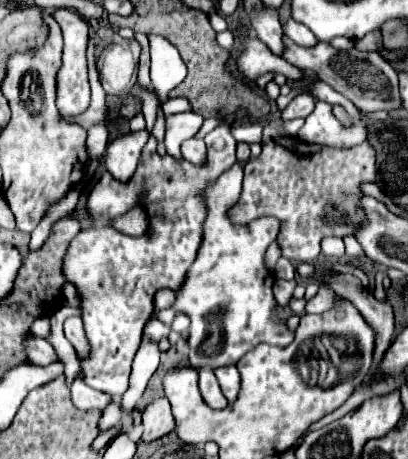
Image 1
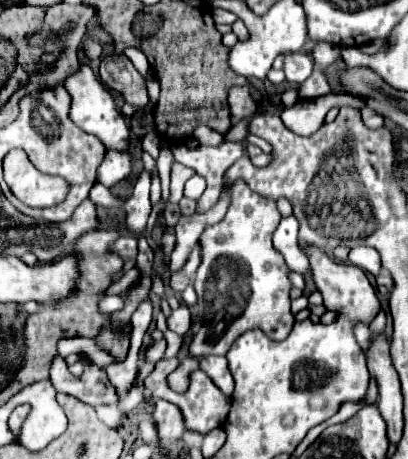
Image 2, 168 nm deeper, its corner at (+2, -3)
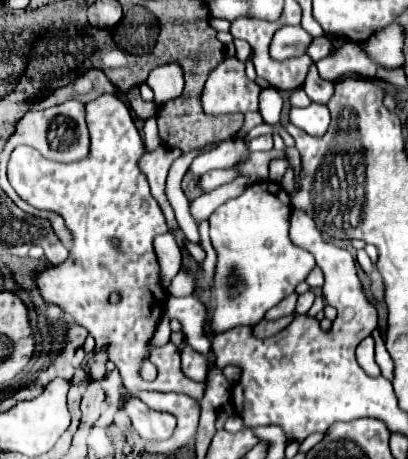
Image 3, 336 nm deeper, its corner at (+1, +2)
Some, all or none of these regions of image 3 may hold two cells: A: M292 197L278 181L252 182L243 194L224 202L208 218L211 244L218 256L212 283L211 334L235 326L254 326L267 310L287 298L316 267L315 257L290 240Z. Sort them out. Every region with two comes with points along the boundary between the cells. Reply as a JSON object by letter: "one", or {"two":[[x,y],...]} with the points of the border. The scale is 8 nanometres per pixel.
{"A":"one"}

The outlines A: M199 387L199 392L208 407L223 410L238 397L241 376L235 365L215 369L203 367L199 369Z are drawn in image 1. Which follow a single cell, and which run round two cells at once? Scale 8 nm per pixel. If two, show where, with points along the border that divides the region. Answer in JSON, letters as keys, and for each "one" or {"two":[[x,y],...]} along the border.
{"A":{"two":[[213,369],[212,372],[217,379],[219,388],[229,402]]}}

